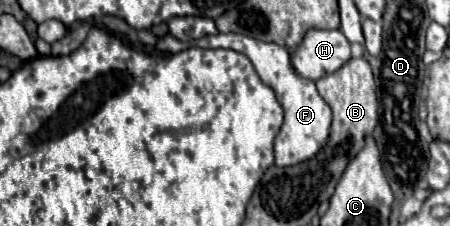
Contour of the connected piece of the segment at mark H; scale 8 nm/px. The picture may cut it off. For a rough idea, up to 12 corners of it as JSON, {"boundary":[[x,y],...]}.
{"boundary":[[308,30],[292,66],[318,80],[350,60],[340,30]]}

